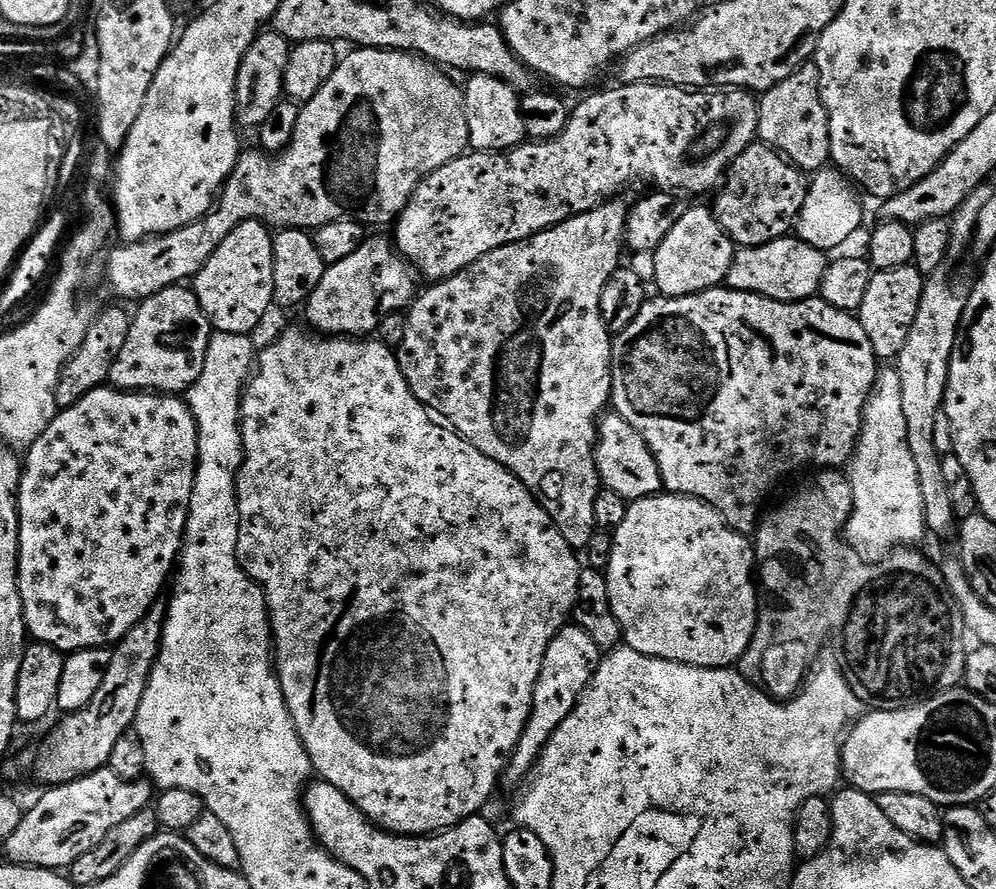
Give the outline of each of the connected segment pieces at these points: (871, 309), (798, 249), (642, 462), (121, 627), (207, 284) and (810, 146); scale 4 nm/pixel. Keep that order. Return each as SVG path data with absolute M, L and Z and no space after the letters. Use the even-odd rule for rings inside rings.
M913 263L898 266L898 270L873 271L858 319L862 330L866 330L866 338L870 338L870 346L874 346L877 361L892 362L902 354L902 346L906 346L906 338L910 338L914 318L918 318L925 279Z
M792 234L757 248L737 247L726 284L739 292L753 292L771 300L810 300L819 293L822 274L826 274L830 263L829 257L824 256L827 255L821 249L802 242Z
M614 410L600 417L596 433L596 465L601 485L614 490L614 494L622 494L626 501L655 496L664 488L662 474L650 446L646 446L642 434L638 434L638 430L634 430L634 426Z
M105 386L90 390L82 402L74 402L74 406L61 408L57 411L54 422L46 426L46 434L34 442L34 446L29 448L22 460L22 471L20 474L20 593L22 594L22 606L24 607L24 621L28 627L28 635L37 644L49 644L54 646L58 651L65 654L77 652L83 648L106 648L114 646L138 622L151 608L161 599L160 591L164 588L164 583L169 583L174 569L178 564L178 557L182 551L184 542L184 527L188 521L188 507L190 506L190 494L194 490L194 478L196 477L196 459L198 458L198 430L196 429L196 419L192 417L192 411L187 403L176 394L157 394L155 392L121 392L119 388Z
M258 220L242 222L214 250L214 254L194 277L194 291L209 324L217 332L226 334L255 333L268 311L273 311L274 301L274 250L273 233L268 225Z
M815 63L805 64L790 74L790 78L775 84L759 97L758 103L758 136L763 143L775 148L805 173L815 174L829 167L832 151L828 111L820 100L820 79Z

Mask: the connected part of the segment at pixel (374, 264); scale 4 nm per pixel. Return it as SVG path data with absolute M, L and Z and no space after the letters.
M369 235L347 258L342 262L334 262L327 265L322 274L322 282L314 286L308 303L303 305L302 313L309 329L323 334L329 338L368 338L379 329L382 318L386 318L391 312L407 309L418 295L416 288L417 277L414 269L399 252L391 239L383 240L380 236Z

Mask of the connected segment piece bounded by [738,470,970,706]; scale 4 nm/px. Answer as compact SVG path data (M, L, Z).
M820 470L815 473L812 480L812 488L804 488L793 500L785 502L781 508L776 508L772 513L765 515L761 519L754 533L754 551L757 557L768 563L768 577L762 580L762 595L758 600L758 619L756 621L756 633L752 635L750 646L744 652L743 658L738 662L738 671L742 673L748 681L759 686L773 698L791 698L797 695L798 689L805 683L809 675L808 667L816 660L816 647L827 638L831 632L836 632L839 628L844 628L848 624L848 668L846 675L848 685L854 690L854 694L860 699L864 706L908 706L929 694L939 694L948 688L961 687L966 662L970 651L969 645L964 645L966 629L964 619L960 613L958 602L954 594L946 586L944 576L940 573L940 564L931 564L916 546L900 546L887 553L883 557L881 564L867 564L863 560L861 553L848 543L844 535L848 527L848 520L852 516L854 506L854 494L852 493L852 481L843 471L840 470Z

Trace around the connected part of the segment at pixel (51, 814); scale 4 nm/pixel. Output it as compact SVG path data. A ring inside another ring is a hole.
M108 767L99 768L96 772L91 772L88 776L83 776L77 780L72 780L68 784L57 784L49 787L48 792L36 805L25 811L22 818L22 826L10 834L8 840L3 841L2 848L9 861L13 864L23 864L25 868L51 868L53 870L71 869L72 863L86 850L94 850L114 826L126 822L126 818L134 818L134 814L145 811L153 803L154 788L147 779L127 780L118 778L118 774L111 772Z

